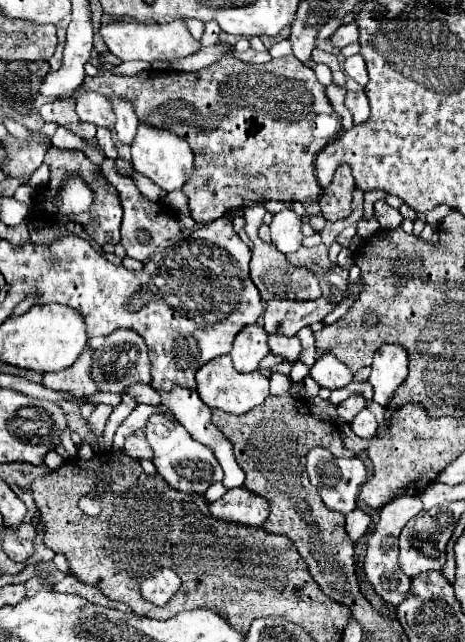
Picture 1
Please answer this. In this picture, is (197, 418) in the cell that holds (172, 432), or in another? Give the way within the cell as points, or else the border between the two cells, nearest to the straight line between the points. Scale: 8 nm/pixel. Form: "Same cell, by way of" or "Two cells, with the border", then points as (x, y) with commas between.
Two cells, with the border (178, 422), (185, 427), (195, 441), (202, 443), (213, 451), (224, 473), (223, 482)

